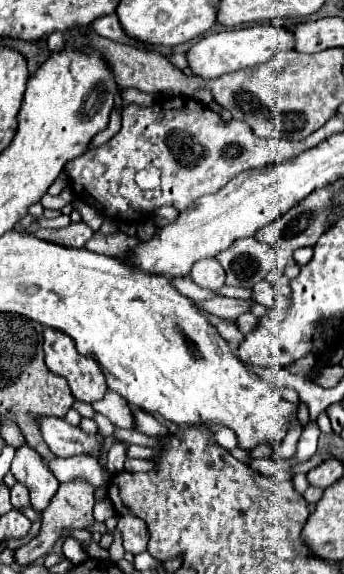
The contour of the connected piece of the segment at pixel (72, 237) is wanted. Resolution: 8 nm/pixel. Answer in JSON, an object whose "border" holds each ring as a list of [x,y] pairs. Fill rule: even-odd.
{"border":[[[80,221],[80,223],[72,223],[64,229],[38,229],[36,235],[40,239],[52,241],[52,243],[62,243],[68,247],[84,247],[94,232],[84,221]]]}

